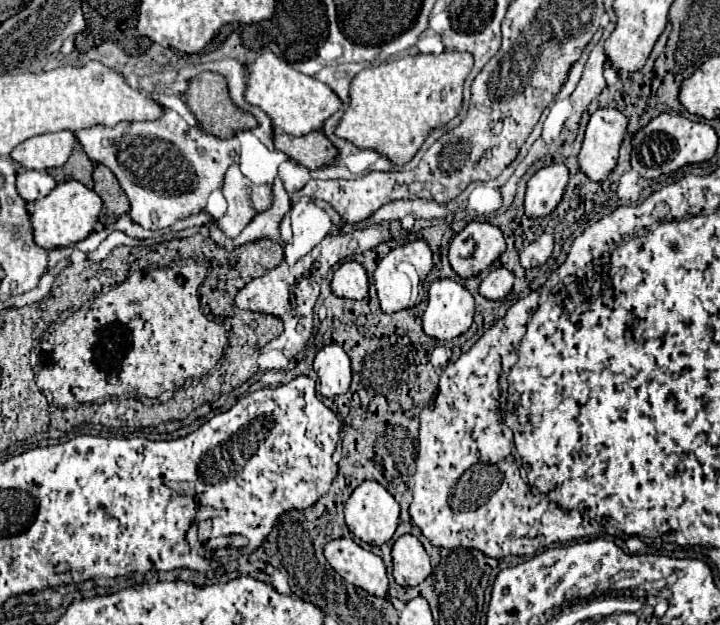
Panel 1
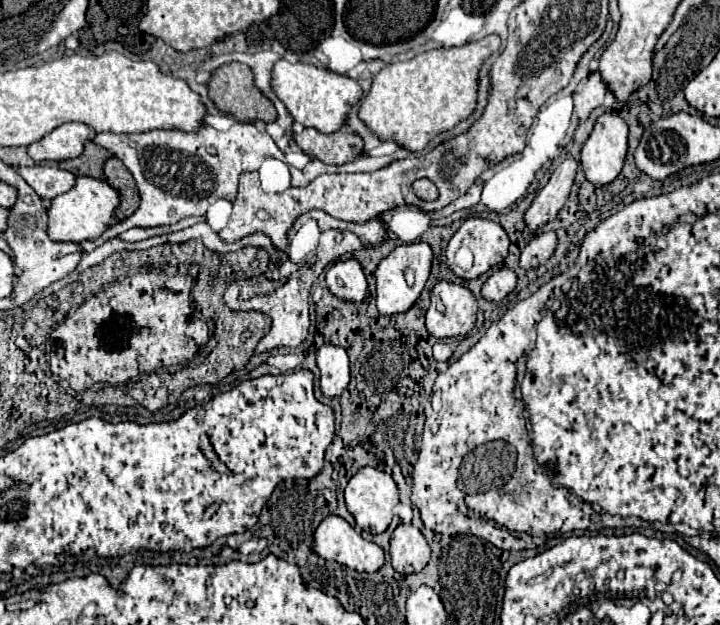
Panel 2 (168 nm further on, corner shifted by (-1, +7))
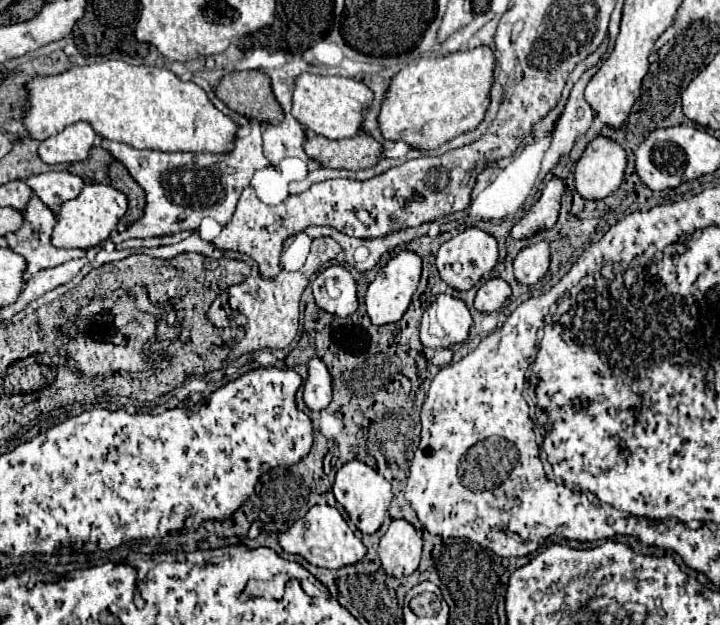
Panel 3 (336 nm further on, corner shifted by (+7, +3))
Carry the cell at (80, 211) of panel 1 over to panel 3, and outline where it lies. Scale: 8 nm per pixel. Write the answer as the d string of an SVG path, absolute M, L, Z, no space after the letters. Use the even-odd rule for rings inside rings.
M103 183L85 185L77 199L65 201L61 205L61 211L57 213L59 221L53 231L53 245L55 247L79 247L79 249L95 247L117 231L117 223L125 215L125 211L127 211L125 193Z

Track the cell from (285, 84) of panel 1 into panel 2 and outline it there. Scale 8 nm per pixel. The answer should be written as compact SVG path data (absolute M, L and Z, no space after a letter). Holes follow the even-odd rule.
M279 59L273 65L271 89L279 97L279 101L287 107L295 123L301 123L303 127L313 127L321 133L337 131L345 123L347 111L361 97L361 87L357 81L327 69L319 69L315 65L289 63L285 59Z

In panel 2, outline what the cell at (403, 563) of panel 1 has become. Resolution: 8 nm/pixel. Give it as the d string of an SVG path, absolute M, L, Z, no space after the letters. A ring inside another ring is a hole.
M399 523L391 535L391 563L401 575L419 573L429 561L431 547L413 525Z

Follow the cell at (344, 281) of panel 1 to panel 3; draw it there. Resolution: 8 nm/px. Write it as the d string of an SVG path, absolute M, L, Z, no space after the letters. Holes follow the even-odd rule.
M343 265L327 267L315 277L311 287L315 301L323 311L335 317L349 317L357 311L359 303L355 293L355 281Z

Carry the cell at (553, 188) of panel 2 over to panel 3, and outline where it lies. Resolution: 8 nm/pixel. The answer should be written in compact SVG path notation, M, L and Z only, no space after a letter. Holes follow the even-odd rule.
M553 177L545 185L539 201L529 209L529 213L519 223L513 225L511 237L513 239L527 239L527 237L533 237L535 233L539 233L543 229L551 229L559 217L563 189L565 189L563 181Z

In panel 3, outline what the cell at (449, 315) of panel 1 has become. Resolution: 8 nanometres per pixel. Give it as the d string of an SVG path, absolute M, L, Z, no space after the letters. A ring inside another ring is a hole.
M439 295L423 313L421 343L431 349L445 349L463 343L469 335L471 313L461 299Z

